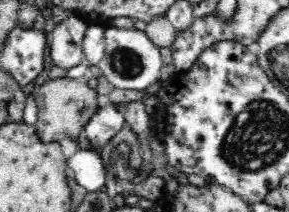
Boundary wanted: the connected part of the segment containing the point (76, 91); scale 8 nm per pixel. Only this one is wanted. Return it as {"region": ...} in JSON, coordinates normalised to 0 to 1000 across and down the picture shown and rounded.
{"region":[[[215,363],[166,373],[121,420],[118,453],[131,505],[121,599],[145,670],[208,665],[249,651],[256,665],[284,642],[287,604],[304,561],[336,524],[339,439],[311,420],[294,373]]]}

